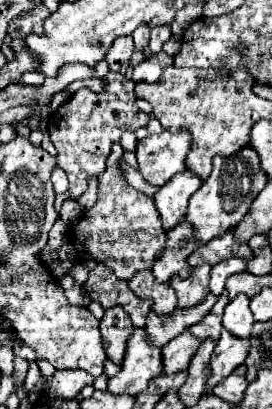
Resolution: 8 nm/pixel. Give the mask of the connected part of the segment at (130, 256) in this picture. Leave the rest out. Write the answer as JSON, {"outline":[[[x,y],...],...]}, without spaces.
{"outline":[[[115,142],[107,158],[107,168],[99,174],[99,198],[95,206],[83,212],[79,222],[69,228],[69,240],[73,246],[81,248],[79,254],[85,250],[91,260],[103,262],[115,272],[117,278],[129,282],[135,272],[151,268],[151,262],[155,262],[159,250],[163,250],[167,236],[161,230],[155,202],[123,180],[123,172],[119,170],[121,156],[123,148]]]}

